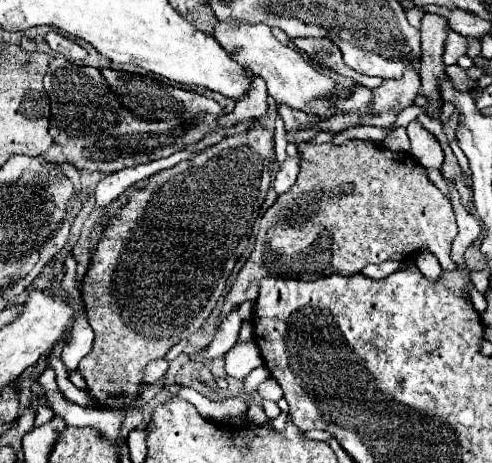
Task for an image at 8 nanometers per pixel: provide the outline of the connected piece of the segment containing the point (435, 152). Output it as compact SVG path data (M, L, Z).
M409 123L407 125L407 135L409 135L409 141L411 141L411 155L423 167L441 169L443 149L439 147L439 141L435 139L435 135L425 131L419 123Z

